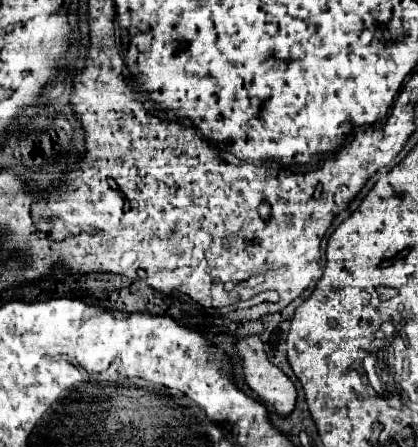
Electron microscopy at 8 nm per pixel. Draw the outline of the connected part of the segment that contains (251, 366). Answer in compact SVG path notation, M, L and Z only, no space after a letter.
M251 335L239 341L239 357L243 359L247 385L267 403L275 407L279 415L289 415L295 407L297 391L291 379L277 369L265 355L259 337Z

